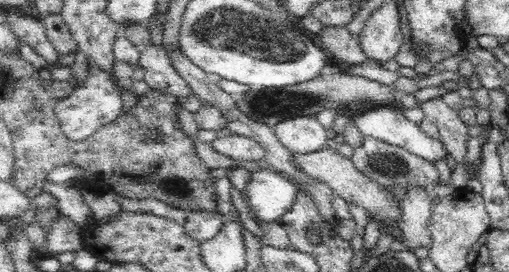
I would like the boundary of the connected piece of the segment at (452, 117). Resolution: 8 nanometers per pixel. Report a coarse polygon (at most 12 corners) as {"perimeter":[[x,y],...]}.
{"perimeter":[[441,96],[418,103],[452,164],[466,163],[469,126]]}

